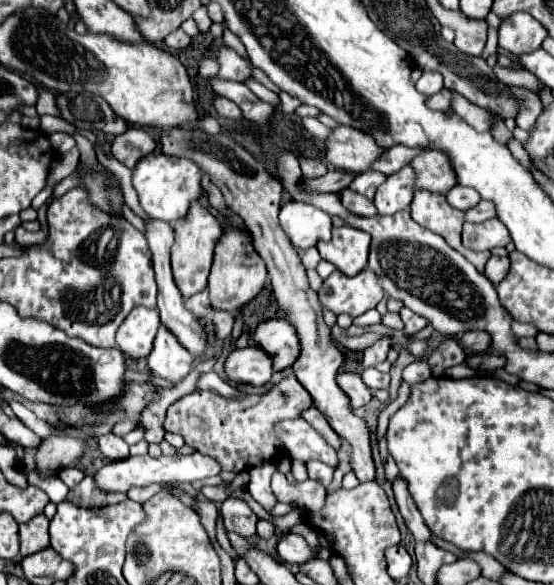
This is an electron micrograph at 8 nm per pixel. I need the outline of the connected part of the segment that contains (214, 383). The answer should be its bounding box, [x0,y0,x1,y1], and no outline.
[199,370,247,398]

